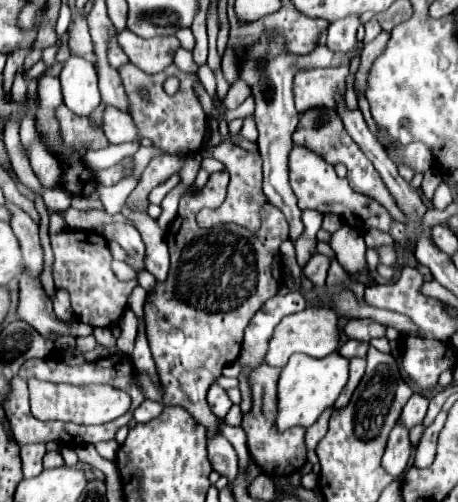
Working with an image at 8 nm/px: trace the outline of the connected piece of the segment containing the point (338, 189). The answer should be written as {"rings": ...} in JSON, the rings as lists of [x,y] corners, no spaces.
{"rings":[[[298,144],[292,146],[288,156],[288,170],[290,170],[290,186],[298,198],[300,210],[312,208],[322,214],[338,214],[346,224],[358,230],[366,230],[366,228],[376,228],[382,232],[390,230],[390,224],[394,218],[386,212],[386,208],[374,202],[374,198],[366,198],[364,194],[354,192],[346,178],[336,176],[332,164],[324,162],[312,150],[306,150],[306,146],[298,146]]]}

